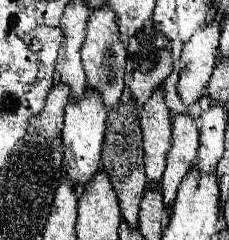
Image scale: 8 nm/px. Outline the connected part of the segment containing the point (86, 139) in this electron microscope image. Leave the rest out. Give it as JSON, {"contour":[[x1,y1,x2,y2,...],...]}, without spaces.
{"contour":[[87,88,79,102,67,102,65,110,65,128,63,128,63,158,67,166,67,174,75,184,87,184,97,168,101,166,101,146,103,146,103,130,107,120,107,108,103,106,103,98,97,90]]}

